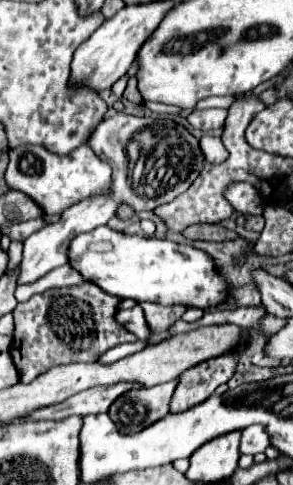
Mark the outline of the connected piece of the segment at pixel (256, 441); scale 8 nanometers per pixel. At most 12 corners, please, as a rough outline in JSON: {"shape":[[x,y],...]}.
{"shape":[[262,424],[242,430],[240,452],[258,454],[270,446]]}

